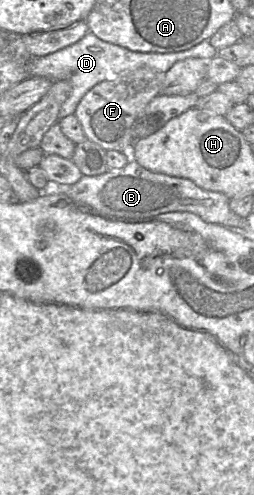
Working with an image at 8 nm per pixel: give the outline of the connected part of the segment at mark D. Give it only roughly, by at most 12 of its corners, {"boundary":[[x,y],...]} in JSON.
{"boundary":[[92,32],[25,66],[30,77],[72,86],[59,118],[95,85],[188,58],[211,60],[208,40],[180,52],[131,51]]}

